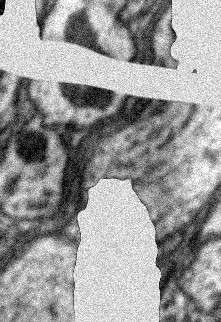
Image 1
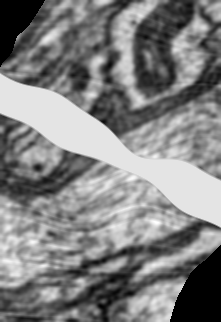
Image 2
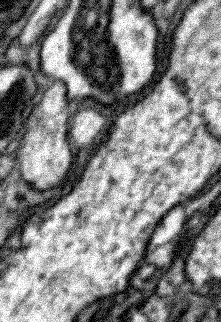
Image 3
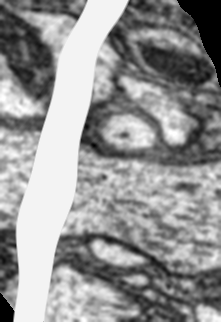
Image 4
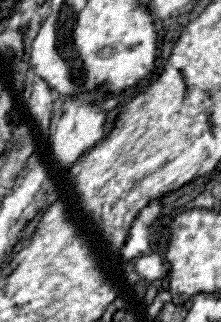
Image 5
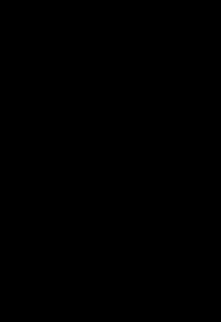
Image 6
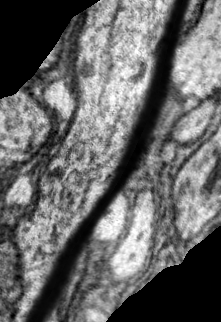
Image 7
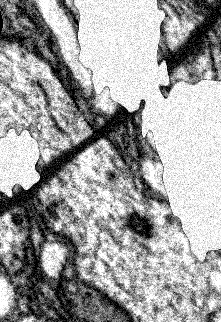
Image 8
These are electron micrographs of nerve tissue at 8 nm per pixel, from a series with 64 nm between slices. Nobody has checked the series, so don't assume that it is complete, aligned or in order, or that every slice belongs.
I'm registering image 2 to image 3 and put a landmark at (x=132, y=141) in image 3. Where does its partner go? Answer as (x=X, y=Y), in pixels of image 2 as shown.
(x=151, y=146)

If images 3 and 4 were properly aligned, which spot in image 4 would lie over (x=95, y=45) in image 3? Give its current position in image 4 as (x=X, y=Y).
(x=26, y=54)

